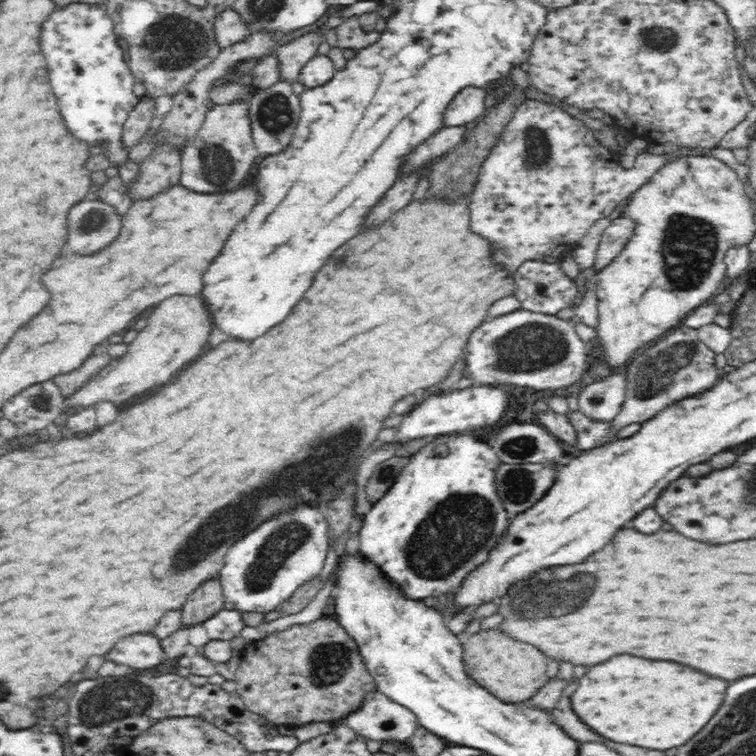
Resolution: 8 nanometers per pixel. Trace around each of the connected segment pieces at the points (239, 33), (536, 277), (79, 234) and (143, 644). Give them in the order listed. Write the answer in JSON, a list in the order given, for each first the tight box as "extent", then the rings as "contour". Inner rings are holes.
[{"extent":[216,7,252,48],"contour":[[[233,7],[224,9],[216,18],[217,41],[221,48],[226,48],[239,40],[252,34],[252,27],[249,22]]]},{"extent":[514,260,582,315],"contour":[[[529,260],[518,267],[514,277],[518,285],[515,297],[521,302],[521,308],[530,312],[556,315],[564,308],[574,308],[582,296],[576,283],[572,282],[572,278],[565,274],[558,263]]]},{"extent":[70,200,123,254],"contour":[[[102,200],[80,201],[70,210],[70,252],[92,254],[117,240],[123,217],[116,205]]]},{"extent":[104,634,163,670],"contour":[[[138,634],[134,638],[124,638],[104,658],[118,666],[126,666],[126,668],[134,668],[134,670],[152,668],[156,664],[161,664],[163,660],[162,647],[158,644],[158,640],[154,636],[146,636],[146,634]]]}]

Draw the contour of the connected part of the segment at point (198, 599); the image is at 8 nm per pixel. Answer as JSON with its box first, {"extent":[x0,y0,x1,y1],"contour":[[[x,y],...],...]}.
{"extent":[180,580,224,630],"contour":[[[218,580],[206,582],[206,586],[202,586],[202,590],[198,590],[198,594],[194,594],[194,598],[186,602],[186,606],[180,610],[182,628],[189,630],[203,625],[223,608],[224,597]]]}

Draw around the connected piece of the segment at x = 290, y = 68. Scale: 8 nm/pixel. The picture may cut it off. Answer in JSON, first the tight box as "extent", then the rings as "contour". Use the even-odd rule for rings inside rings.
{"extent":[274,29,321,84],"contour":[[[318,29],[305,32],[277,48],[274,55],[278,59],[278,81],[288,84],[298,81],[301,68],[317,55],[321,35]]]}

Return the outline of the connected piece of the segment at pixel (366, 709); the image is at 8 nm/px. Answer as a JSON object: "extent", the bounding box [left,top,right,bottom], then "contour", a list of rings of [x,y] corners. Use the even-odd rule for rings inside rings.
{"extent":[345,689,418,741],"contour":[[[377,689],[368,690],[362,704],[345,721],[370,740],[404,741],[418,728],[414,713]]]}

